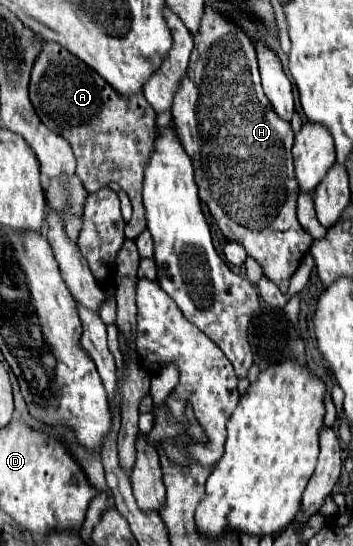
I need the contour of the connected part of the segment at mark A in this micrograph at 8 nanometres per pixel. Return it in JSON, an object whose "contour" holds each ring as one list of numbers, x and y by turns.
{"contour":[[44,42,44,48,40,56,34,62,32,78,30,78,30,100,34,104,36,114,42,118,42,122,64,136,76,156,76,174,84,182,86,190,92,194,106,186,106,182,116,182,130,198,134,214,132,220,126,224,126,236,136,238,146,228,144,218,144,204,142,204,142,176,144,166,150,158,150,150,156,136,156,112,146,102,142,94,134,96,122,96,116,92,106,80,102,80,90,66,86,66,82,60,78,60,74,54,70,54,66,48,62,48,58,42]]}

